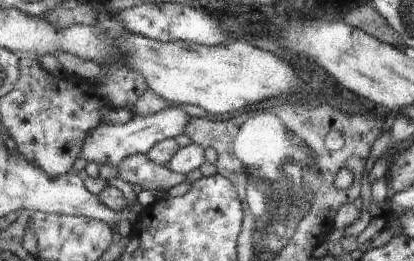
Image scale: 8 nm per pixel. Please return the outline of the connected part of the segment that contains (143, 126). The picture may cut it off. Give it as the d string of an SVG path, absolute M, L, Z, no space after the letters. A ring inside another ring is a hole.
M171 105L155 114L147 116L137 115L127 124L113 125L103 123L98 128L95 128L95 131L92 131L86 139L81 157L85 158L89 163L95 163L97 166L110 163L118 168L121 162L130 155L138 153L147 155L150 149L159 142L182 135L188 118L190 116L181 107Z

